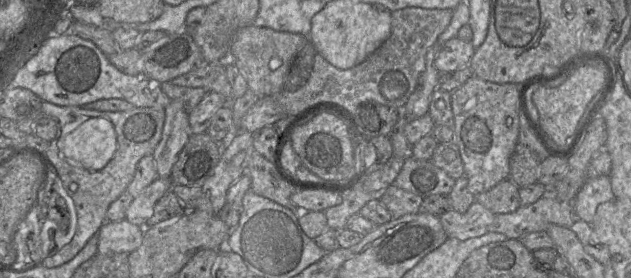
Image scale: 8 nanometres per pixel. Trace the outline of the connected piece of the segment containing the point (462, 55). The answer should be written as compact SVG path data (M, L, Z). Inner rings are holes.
M458 36L444 42L438 51L434 66L439 72L455 71L469 65L476 48Z

